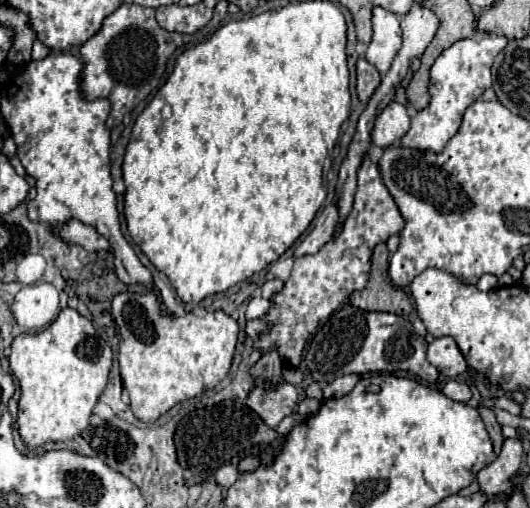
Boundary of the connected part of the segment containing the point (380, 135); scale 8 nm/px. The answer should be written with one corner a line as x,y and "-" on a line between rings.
391,102
375,120
375,128
371,132
373,144
379,148
397,144
409,130
409,114
407,108
399,102

